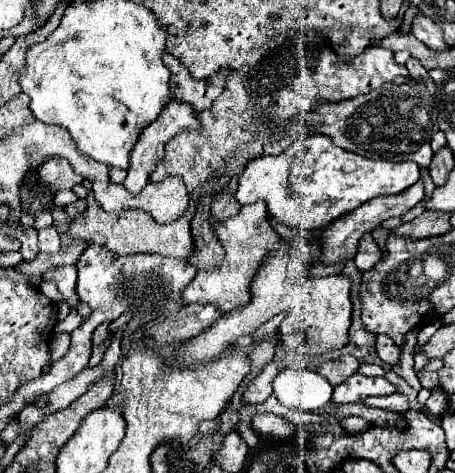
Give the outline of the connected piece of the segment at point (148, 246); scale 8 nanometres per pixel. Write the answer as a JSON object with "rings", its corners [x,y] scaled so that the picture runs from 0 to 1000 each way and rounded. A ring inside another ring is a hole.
{"rings":[[[180,387],[193,400],[189,416],[189,446],[176,455],[171,467],[154,476],[154,497],[180,510],[198,510],[207,518],[229,518],[233,526],[259,535],[259,539],[281,539],[281,535],[347,535],[347,539],[369,539],[369,543],[391,543],[391,548],[413,548],[422,539],[422,497],[418,497],[418,467],[426,450],[404,450],[396,463],[378,471],[343,471],[321,455],[316,446],[303,442],[281,442],[268,446],[259,459],[246,459],[246,450],[224,446],[215,429],[202,416],[198,387]]]}

